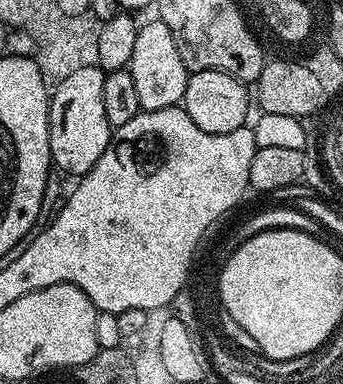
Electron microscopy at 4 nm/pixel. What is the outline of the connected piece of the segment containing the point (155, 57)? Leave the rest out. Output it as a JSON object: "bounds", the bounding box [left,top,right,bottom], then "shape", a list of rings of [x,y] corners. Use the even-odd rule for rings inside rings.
{"bounds":[128,17,191,111],"shape":[[[151,17],[147,23],[143,22],[139,26],[128,70],[136,84],[143,111],[179,106],[191,77],[191,72],[187,71],[180,57],[180,49],[176,49],[176,37],[172,37],[172,29],[168,29],[168,25],[164,25],[164,21],[157,17]]]}

